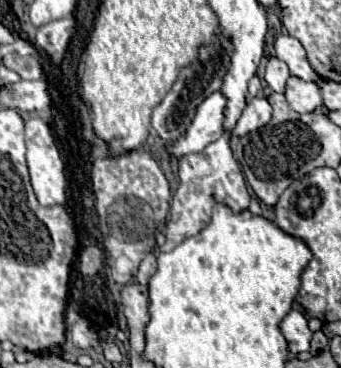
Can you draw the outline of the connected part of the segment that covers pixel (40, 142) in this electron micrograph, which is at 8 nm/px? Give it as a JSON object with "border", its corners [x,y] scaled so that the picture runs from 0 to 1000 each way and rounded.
{"border":[[[82,321],[76,326],[76,435],[82,435],[82,462],[88,462],[88,489],[94,489],[94,511],[106,522],[106,538],[123,560],[194,557],[196,563],[196,511],[191,451],[182,440],[176,408],[158,391],[147,342],[117,326],[117,321]]]}

